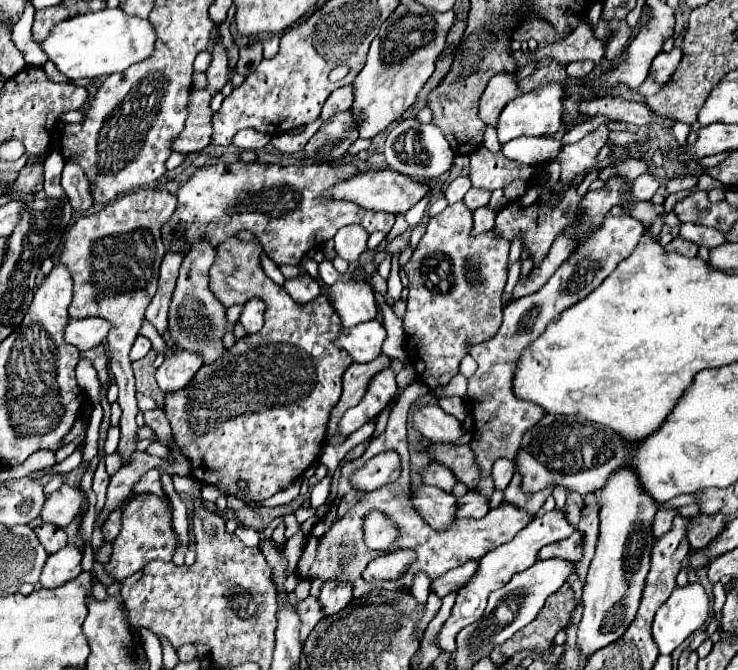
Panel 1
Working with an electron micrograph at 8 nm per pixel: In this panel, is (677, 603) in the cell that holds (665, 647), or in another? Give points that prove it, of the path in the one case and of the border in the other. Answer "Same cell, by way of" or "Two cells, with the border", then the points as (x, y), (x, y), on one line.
Same cell, by way of (670, 625)

